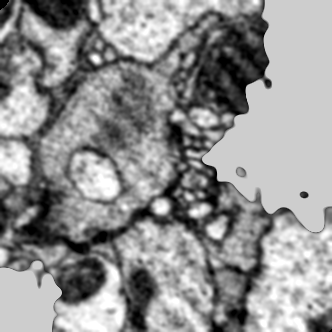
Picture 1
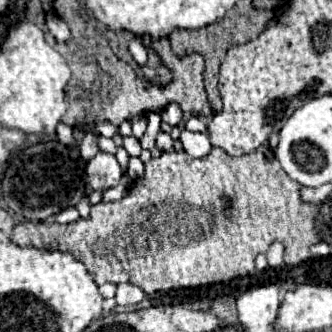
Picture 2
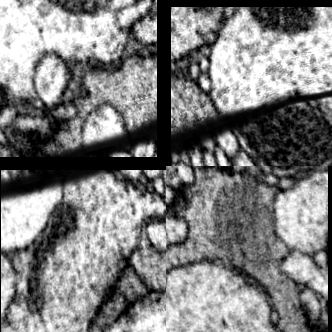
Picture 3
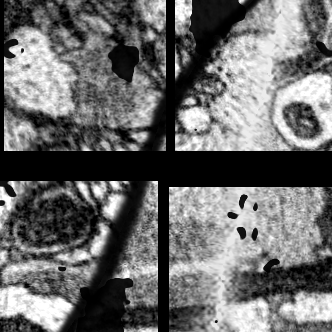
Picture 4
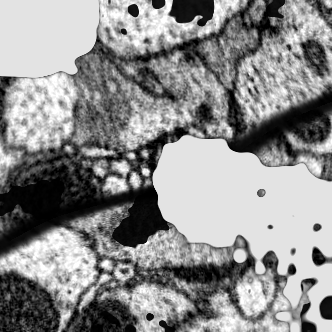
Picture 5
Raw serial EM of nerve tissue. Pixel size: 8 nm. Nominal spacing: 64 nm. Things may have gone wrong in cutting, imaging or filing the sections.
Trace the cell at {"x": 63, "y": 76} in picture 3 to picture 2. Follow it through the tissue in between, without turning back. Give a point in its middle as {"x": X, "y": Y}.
{"x": 258, "y": 308}

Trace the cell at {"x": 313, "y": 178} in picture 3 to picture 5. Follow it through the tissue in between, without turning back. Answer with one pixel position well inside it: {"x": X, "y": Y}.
{"x": 40, "y": 108}

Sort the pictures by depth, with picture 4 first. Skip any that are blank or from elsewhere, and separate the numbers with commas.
4, 2, 5, 1, 3

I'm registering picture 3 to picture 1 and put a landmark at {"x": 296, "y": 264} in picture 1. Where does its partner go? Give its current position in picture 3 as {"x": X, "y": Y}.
{"x": 191, "y": 316}

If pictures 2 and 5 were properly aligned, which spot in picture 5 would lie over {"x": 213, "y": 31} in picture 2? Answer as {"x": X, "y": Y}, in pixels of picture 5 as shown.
{"x": 218, "y": 43}

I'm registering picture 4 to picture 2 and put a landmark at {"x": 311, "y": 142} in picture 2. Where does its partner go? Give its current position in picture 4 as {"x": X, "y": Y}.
{"x": 304, "y": 110}

